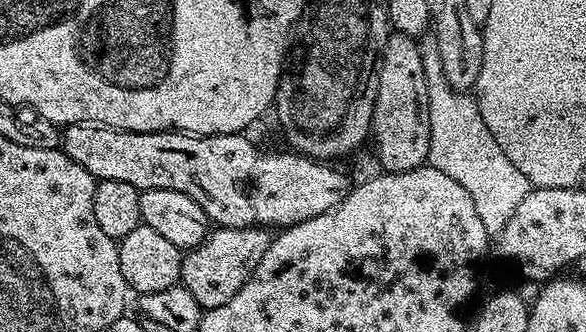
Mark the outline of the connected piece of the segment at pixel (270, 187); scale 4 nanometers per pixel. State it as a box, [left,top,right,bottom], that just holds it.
[61,123,351,229]

